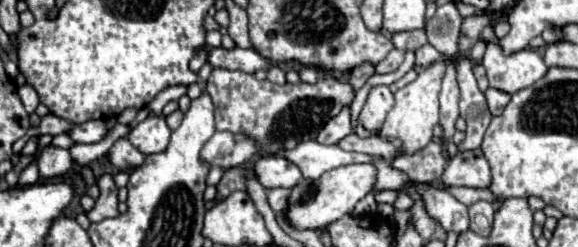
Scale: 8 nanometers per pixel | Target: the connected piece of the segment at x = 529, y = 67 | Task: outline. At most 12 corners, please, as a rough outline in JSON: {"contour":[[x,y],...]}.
{"contour":[[488,44],[490,88],[516,94],[548,72],[538,52]]}

